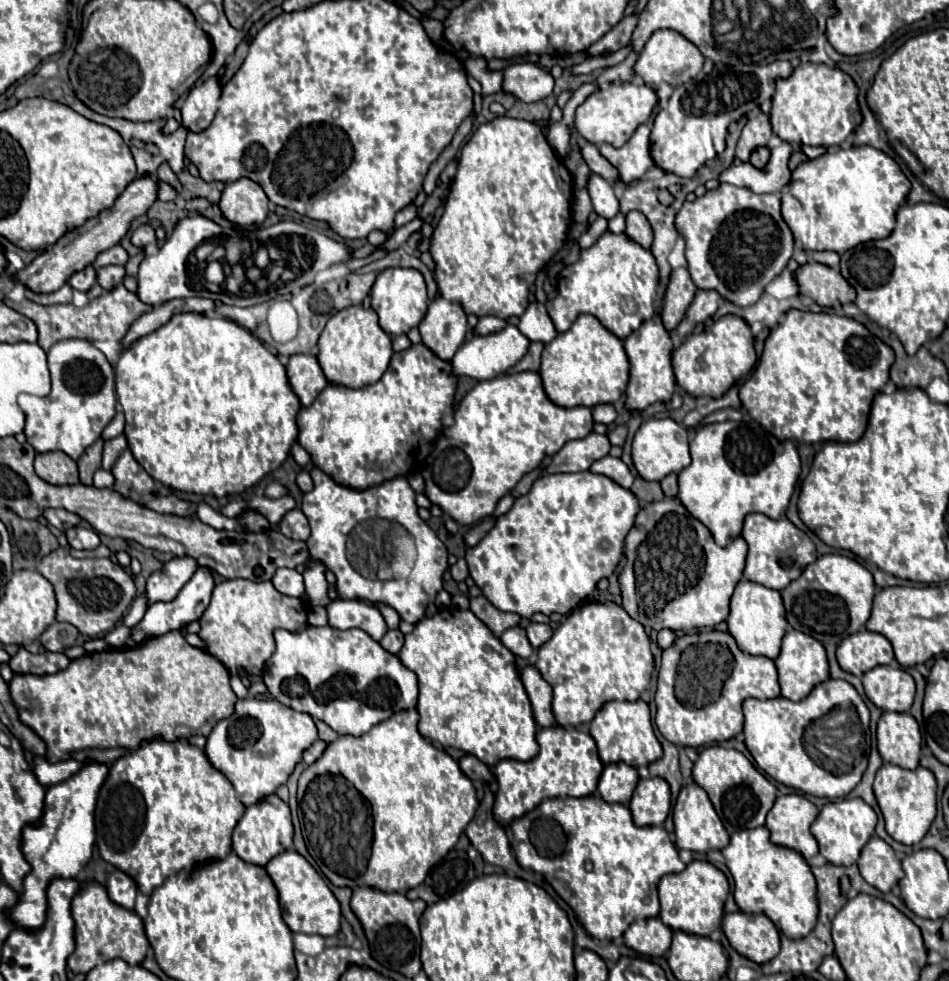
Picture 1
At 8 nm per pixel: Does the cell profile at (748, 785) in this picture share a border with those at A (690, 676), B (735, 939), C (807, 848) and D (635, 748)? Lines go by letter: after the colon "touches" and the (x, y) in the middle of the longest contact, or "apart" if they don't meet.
A: touches (708, 745)
B: apart
C: touches (770, 809)
D: apart

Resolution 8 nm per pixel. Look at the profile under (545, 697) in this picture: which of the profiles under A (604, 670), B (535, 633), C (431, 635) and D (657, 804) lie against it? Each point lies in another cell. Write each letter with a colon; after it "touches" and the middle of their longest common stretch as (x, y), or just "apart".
A: touches (551, 687)
B: apart
C: touches (528, 698)
D: apart

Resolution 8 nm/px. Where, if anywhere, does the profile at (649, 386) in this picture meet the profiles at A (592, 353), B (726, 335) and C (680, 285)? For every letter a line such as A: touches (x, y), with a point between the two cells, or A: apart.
A: touches (629, 364)
B: touches (672, 367)
C: touches (662, 321)

